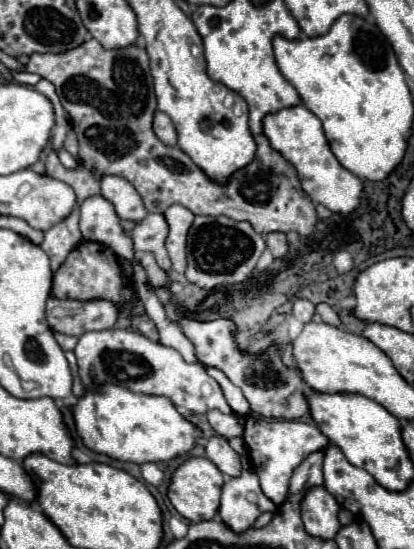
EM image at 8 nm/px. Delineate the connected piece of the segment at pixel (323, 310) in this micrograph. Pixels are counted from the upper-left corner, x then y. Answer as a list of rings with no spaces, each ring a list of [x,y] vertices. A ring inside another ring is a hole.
[[[318,304],[316,306],[316,316],[320,316],[326,324],[332,324],[332,326],[342,326],[336,312],[330,308],[330,304]]]

